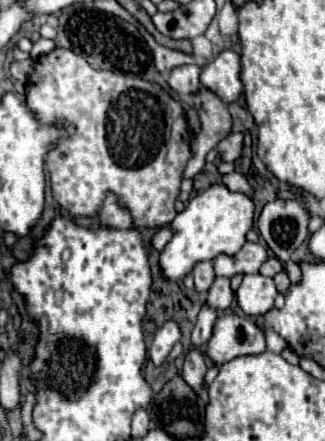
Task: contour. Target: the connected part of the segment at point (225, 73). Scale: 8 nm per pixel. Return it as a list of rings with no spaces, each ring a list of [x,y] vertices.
[[[222,50],[212,62],[202,68],[200,82],[202,86],[218,94],[224,104],[236,102],[242,92],[240,54],[236,54],[234,50]]]

